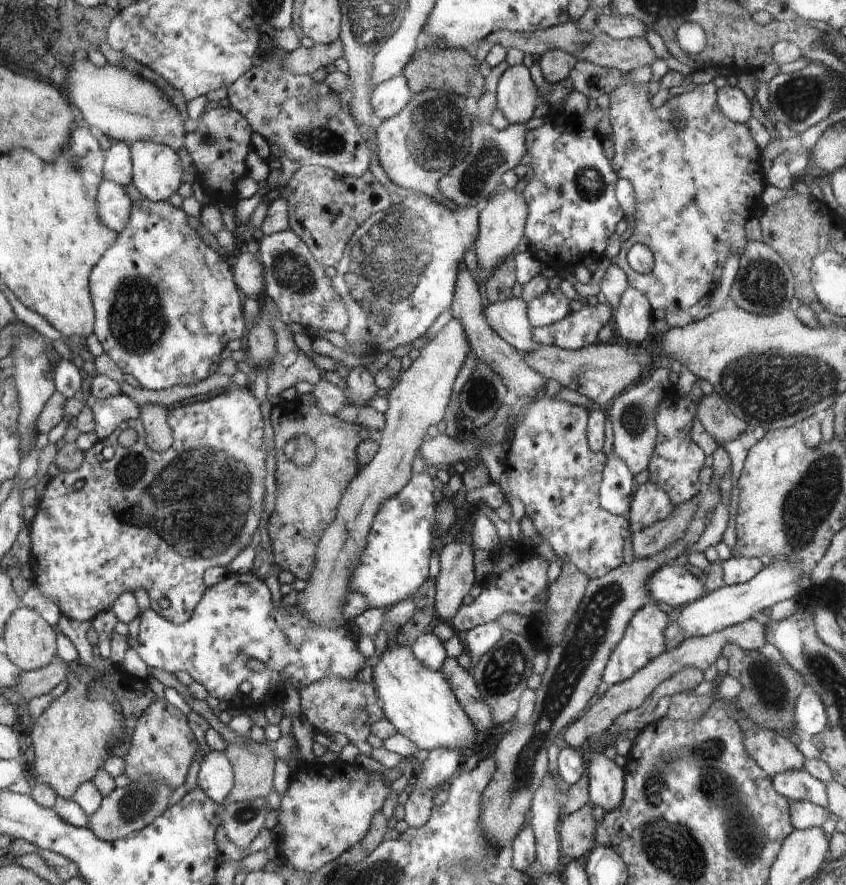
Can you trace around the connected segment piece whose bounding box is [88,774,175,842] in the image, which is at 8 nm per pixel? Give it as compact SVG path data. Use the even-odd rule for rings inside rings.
M141 774L136 780L132 779L125 787L114 788L110 794L103 797L100 808L90 816L88 828L104 841L114 842L120 837L135 834L146 825L154 822L168 809L168 801L175 789L161 781L156 775Z

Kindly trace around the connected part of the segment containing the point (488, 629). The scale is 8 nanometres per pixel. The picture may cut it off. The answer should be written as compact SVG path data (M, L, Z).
M496 620L470 629L466 634L466 651L471 655L472 667L486 654L500 638L505 628Z

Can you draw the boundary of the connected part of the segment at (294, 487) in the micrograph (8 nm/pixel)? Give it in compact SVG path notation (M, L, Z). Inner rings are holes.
M281 400L271 409L271 422L275 438L277 486L276 507L269 516L267 527L271 552L277 568L289 570L296 579L310 580L317 560L317 546L326 529L337 518L341 498L356 478L356 446L368 438L368 429L347 423L322 412L316 405L304 405L299 400ZM304 433L316 444L316 457L310 465L297 466L287 460L284 445Z

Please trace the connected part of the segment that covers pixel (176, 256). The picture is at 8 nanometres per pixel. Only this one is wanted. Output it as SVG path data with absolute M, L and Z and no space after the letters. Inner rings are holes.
M146 199L143 202L134 202L129 224L118 234L118 241L102 254L102 258L98 260L96 266L90 271L89 293L96 311L96 324L93 326L93 333L102 344L103 352L108 354L123 373L132 374L138 379L142 387L150 390L164 390L164 388L175 384L182 386L196 384L207 378L210 366L218 358L222 348L234 338L240 340L244 336L244 328L248 326L248 324L244 324L240 292L236 288L237 284L234 284L235 278L232 278L233 272L230 272L231 268L228 268L228 265L227 260L222 260L210 246L206 246L202 242L198 232L190 228L190 224L186 222L184 212L180 208L174 208L168 201L152 202ZM188 313L197 314L204 320L204 327L201 328L198 334L190 334L186 329L186 316L188 316Z

